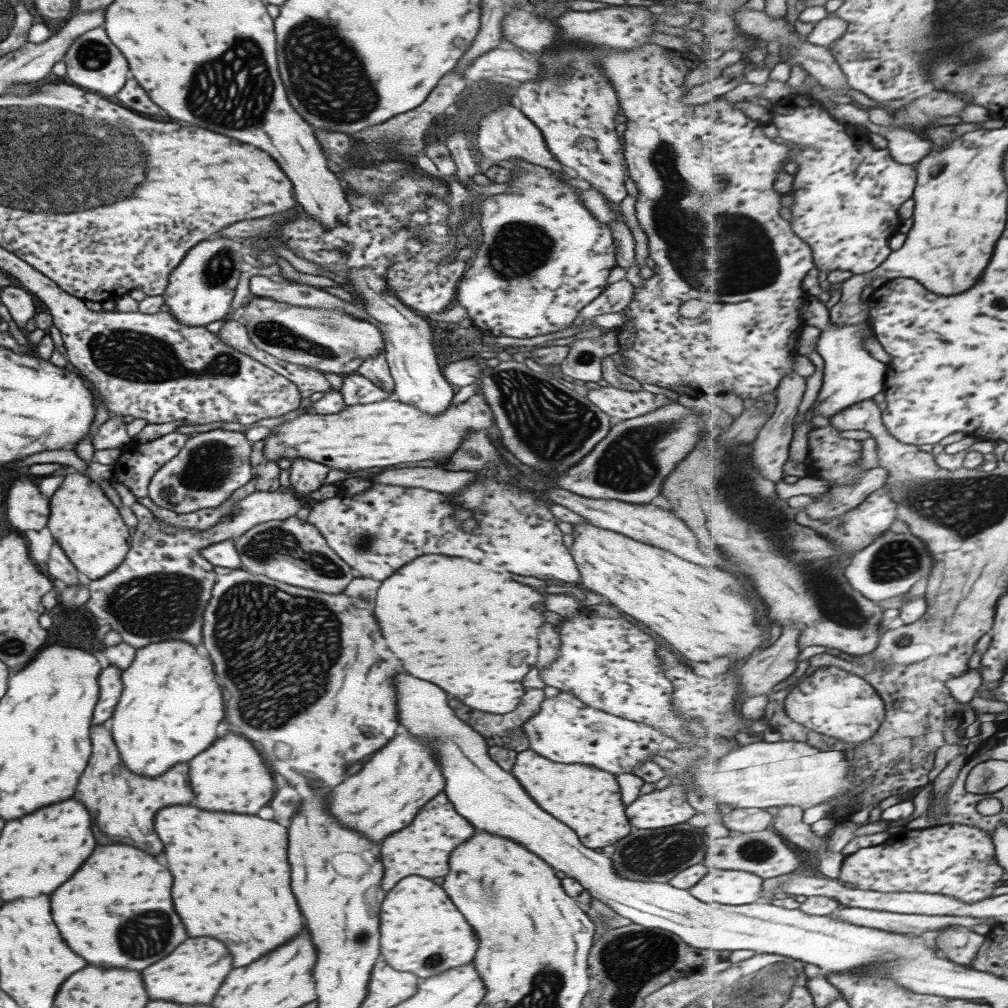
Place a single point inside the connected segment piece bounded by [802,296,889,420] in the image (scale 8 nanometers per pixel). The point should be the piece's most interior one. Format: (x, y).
(852, 375)

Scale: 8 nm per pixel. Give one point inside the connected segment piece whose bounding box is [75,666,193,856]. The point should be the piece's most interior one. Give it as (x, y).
(120, 803)

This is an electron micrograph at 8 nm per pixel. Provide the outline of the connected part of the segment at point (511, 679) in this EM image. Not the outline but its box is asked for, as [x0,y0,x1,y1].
[373,556,545,714]

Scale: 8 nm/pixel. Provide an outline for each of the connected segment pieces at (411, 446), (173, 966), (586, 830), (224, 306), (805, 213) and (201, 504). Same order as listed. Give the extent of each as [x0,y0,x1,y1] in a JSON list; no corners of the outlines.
[[263,393,493,469],[141,936,231,1004],[510,749,631,850],[161,235,245,327],[771,102,917,275],[148,429,252,514]]

